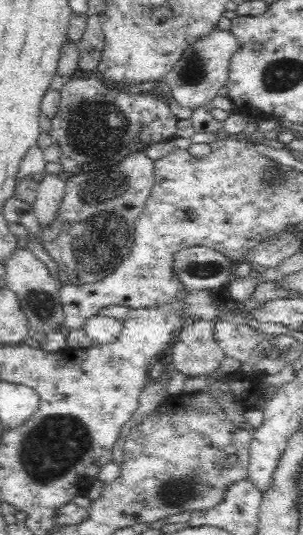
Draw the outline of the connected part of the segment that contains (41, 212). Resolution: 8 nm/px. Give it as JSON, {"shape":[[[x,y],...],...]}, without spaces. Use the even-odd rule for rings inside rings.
{"shape":[[[45,173],[45,177],[38,185],[36,201],[32,209],[41,226],[51,226],[55,214],[61,206],[66,181],[53,174]]]}

